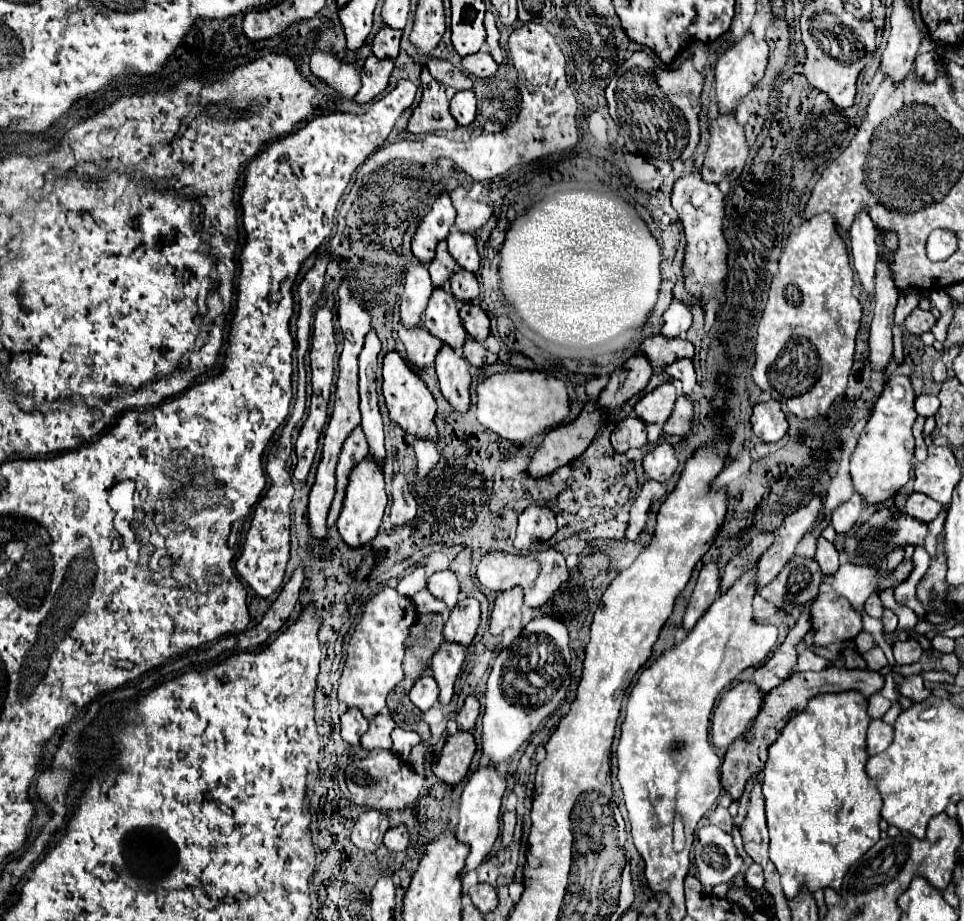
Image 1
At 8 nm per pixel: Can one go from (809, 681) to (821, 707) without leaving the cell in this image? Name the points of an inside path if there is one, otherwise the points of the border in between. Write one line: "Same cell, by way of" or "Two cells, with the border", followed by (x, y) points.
Two cells, with the border (786, 725), (790, 718), (804, 710), (807, 703), (812, 698), (819, 697), (820, 694), (840, 693), (850, 690), (857, 691)

